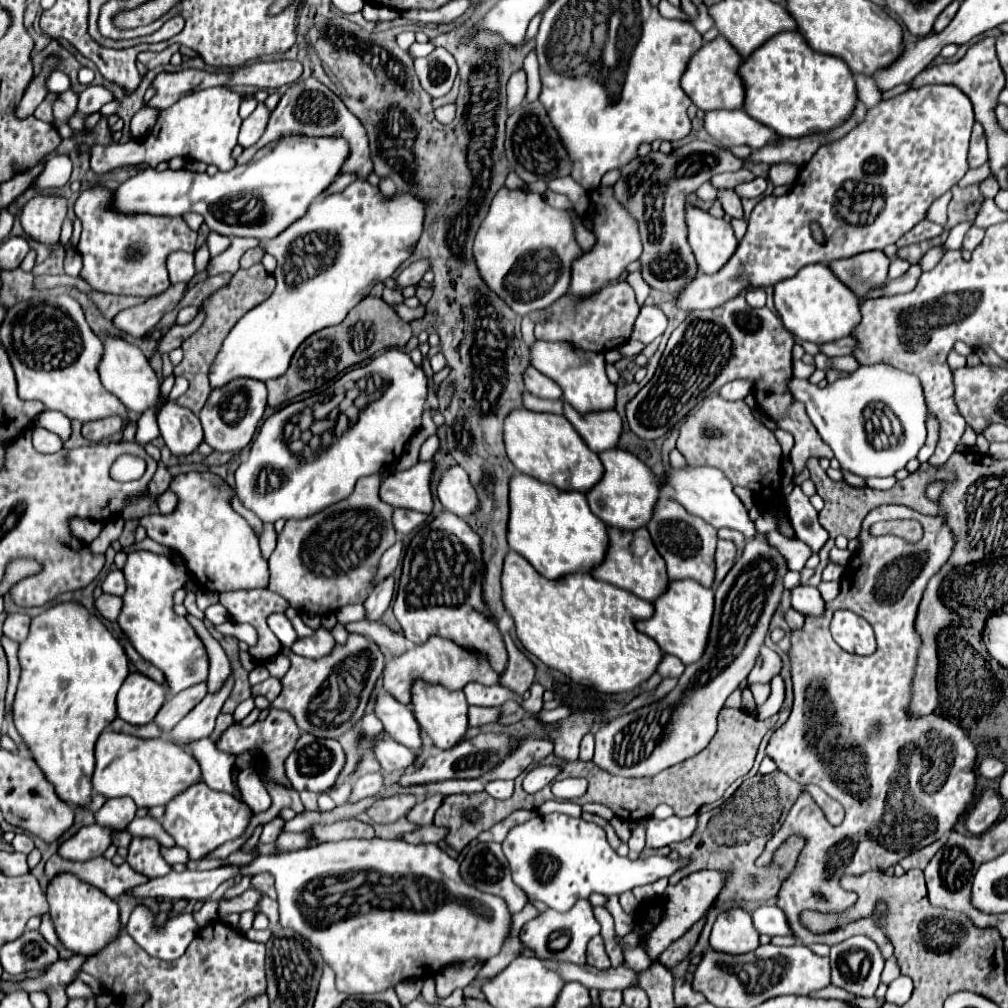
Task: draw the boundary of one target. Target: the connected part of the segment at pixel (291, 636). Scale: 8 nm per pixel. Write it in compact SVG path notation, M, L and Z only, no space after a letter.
M281 612L269 614L267 624L269 624L269 628L273 630L273 634L279 638L279 642L281 642L283 646L291 646L291 644L297 640L297 634L295 634L295 630L293 630L293 626L291 626L291 622L287 620L285 614L281 614Z

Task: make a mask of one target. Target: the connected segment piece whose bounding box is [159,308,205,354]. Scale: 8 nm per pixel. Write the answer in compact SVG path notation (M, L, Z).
M201 308L201 310L199 310L199 314L197 314L191 322L183 324L183 326L173 324L173 326L169 328L169 332L163 336L161 346L159 346L159 352L161 352L161 354L169 354L171 350L179 348L179 346L183 344L183 340L187 340L193 332L197 332L197 330L199 330L199 326L203 324L203 320L205 320L205 310Z

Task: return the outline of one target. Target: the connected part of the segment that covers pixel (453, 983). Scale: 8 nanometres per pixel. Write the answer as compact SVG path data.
M461 962L457 966L447 966L445 970L435 974L437 982L437 996L447 998L453 990L465 988L477 974L477 970L483 966L483 962Z

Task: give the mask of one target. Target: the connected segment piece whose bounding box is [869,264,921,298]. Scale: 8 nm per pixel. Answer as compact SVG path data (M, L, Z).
M913 264L901 278L897 280L887 280L885 290L881 290L881 294L869 294L869 298L877 298L877 296L889 296L889 294L903 294L903 292L911 292L921 276L921 266Z

